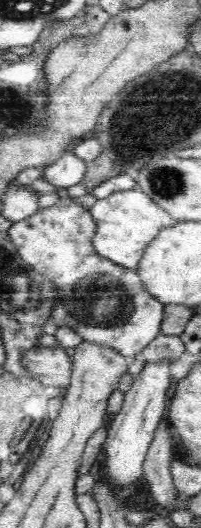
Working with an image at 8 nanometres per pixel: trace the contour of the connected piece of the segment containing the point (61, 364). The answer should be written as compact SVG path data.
M46 348L28 353L26 364L31 377L38 379L44 386L66 389L71 384L73 358L68 356L66 348Z

